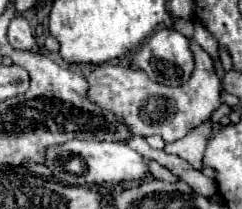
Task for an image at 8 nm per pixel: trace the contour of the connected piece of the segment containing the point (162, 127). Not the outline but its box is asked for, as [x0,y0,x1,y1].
[88,16,220,142]

